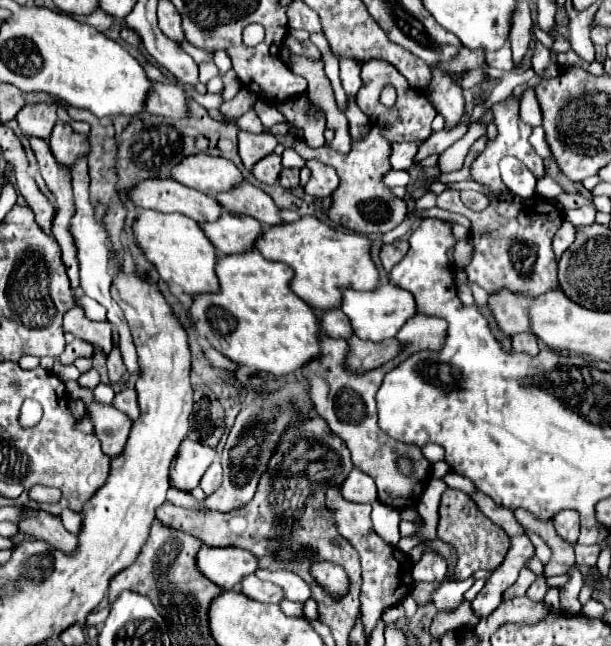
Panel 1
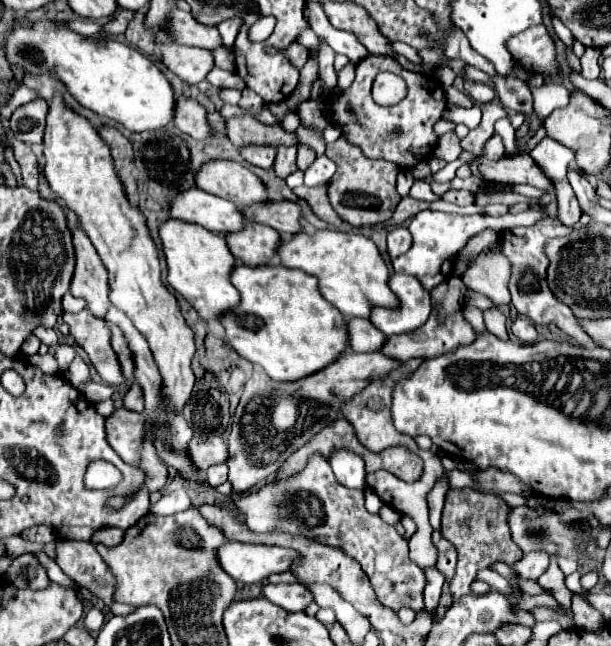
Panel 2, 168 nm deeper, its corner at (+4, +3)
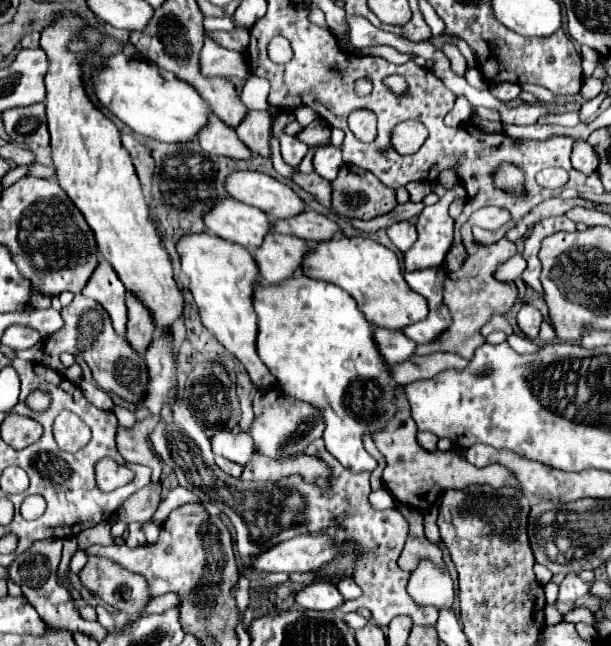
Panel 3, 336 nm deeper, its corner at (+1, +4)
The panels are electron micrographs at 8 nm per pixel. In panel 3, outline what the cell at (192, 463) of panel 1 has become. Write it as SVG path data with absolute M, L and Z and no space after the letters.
M222 430L210 438L210 444L212 444L214 456L224 456L230 462L236 462L240 466L244 466L248 460L256 456L254 444L250 442L250 436L246 432Z

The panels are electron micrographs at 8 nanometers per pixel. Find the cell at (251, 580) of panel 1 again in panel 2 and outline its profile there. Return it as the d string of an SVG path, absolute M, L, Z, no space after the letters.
M269 583L263 591L271 603L275 603L287 611L305 611L305 607L309 603L313 603L313 595L311 595L309 587L305 587L301 583L291 583L291 585L287 585L287 583L271 585Z

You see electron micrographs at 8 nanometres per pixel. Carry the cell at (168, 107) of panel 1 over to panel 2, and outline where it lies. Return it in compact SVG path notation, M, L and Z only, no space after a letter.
M183 95L179 97L177 107L175 107L175 127L181 129L183 133L191 135L197 141L213 139L213 131L207 121L205 107Z

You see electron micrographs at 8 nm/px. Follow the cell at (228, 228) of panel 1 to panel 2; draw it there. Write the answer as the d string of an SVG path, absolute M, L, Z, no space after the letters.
M245 223L239 233L229 233L225 237L231 253L249 267L269 265L281 243L281 235L275 229L259 223Z

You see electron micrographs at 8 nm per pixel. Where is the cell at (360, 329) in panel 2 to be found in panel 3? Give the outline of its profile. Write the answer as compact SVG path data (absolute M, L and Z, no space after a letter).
M374 328L374 340L376 346L380 350L380 356L388 362L388 364L398 364L404 362L410 354L414 354L416 344L410 342L402 332L398 330L382 330L382 328Z

